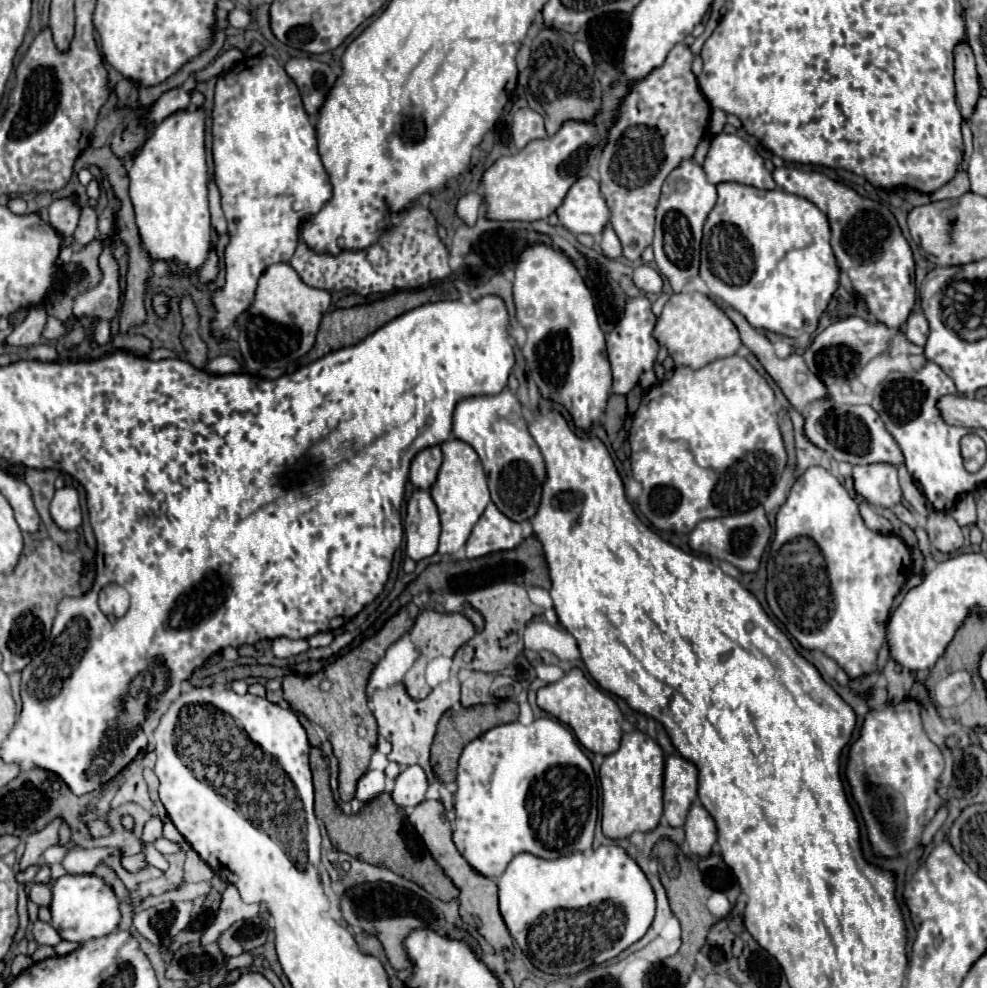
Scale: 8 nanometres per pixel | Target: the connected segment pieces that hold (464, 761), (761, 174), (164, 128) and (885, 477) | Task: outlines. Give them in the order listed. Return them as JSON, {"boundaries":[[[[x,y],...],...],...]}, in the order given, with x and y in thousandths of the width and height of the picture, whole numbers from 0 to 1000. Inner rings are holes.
{"boundaries":[[[[547,726],[537,733],[529,733],[525,730],[521,732],[513,732],[513,734],[505,734],[496,740],[492,740],[490,744],[486,744],[484,748],[480,748],[478,752],[472,754],[466,772],[464,772],[464,801],[460,803],[460,819],[462,819],[462,833],[460,833],[460,853],[464,857],[464,861],[470,865],[470,869],[490,888],[496,890],[505,890],[513,876],[519,871],[521,865],[525,863],[539,863],[551,869],[563,869],[569,865],[578,865],[582,861],[598,861],[600,859],[600,849],[602,849],[602,837],[604,837],[604,829],[606,829],[606,795],[604,795],[604,784],[600,778],[598,768],[590,762],[588,754],[584,752],[582,743],[580,744],[578,738],[569,734],[560,726]],[[496,797],[503,801],[513,801],[513,805],[498,805]]],[[[729,135],[721,141],[715,163],[713,163],[713,173],[715,173],[717,183],[723,185],[723,187],[742,183],[742,185],[750,185],[750,187],[762,187],[762,189],[768,189],[768,191],[786,191],[782,175],[774,169],[772,159],[764,153],[764,149],[758,143],[754,143],[748,137]]],[[[180,112],[158,127],[144,155],[132,165],[130,177],[138,228],[150,260],[164,264],[170,276],[193,280],[203,274],[211,264],[215,236],[209,191],[207,112]]],[[[867,471],[865,491],[883,513],[906,513],[914,505],[906,471]]]]}

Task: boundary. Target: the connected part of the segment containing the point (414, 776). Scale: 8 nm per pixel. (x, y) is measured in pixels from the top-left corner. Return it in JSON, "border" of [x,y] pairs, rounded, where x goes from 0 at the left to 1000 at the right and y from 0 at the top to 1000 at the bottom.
{"border":[[[415,774],[401,788],[397,809],[407,819],[419,819],[432,809],[432,799],[434,799],[434,788],[430,778],[426,774]]]}

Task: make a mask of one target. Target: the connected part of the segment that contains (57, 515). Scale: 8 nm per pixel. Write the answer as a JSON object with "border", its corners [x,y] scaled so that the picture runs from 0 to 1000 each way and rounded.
{"border":[[[63,493],[57,497],[51,509],[51,521],[55,529],[65,537],[77,537],[83,531],[83,517],[75,493]]]}

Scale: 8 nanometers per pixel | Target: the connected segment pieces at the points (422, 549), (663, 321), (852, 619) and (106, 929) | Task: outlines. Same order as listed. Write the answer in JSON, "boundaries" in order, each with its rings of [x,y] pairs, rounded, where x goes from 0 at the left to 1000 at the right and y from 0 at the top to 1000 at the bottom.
{"boundaries":[[[[419,497],[415,503],[409,525],[409,539],[411,562],[415,566],[428,568],[442,560],[446,544],[446,521],[434,497]]],[[[697,295],[697,297],[683,297],[673,313],[671,321],[665,327],[665,343],[669,349],[673,349],[683,363],[685,369],[695,369],[701,373],[711,373],[713,369],[721,367],[725,361],[740,361],[750,351],[750,337],[746,329],[740,325],[740,321],[734,317],[729,309],[725,309],[723,303],[709,295]]],[[[821,473],[809,483],[796,509],[786,521],[782,566],[786,576],[776,588],[776,608],[798,641],[815,657],[829,657],[843,665],[861,685],[883,681],[890,659],[896,651],[896,633],[904,608],[924,574],[924,562],[916,546],[906,539],[888,539],[879,535],[869,519],[869,509],[859,501],[855,491],[841,477]]],[[[67,886],[61,888],[53,898],[53,938],[67,952],[85,954],[91,950],[101,950],[113,944],[122,934],[120,910],[113,900],[97,886]]]]}

